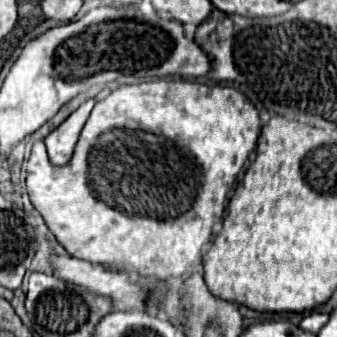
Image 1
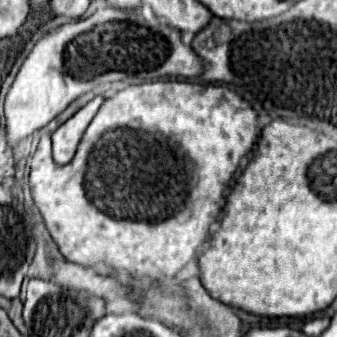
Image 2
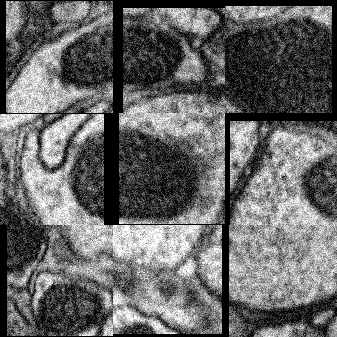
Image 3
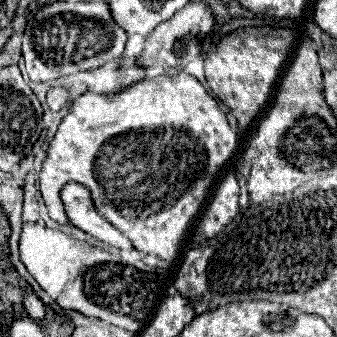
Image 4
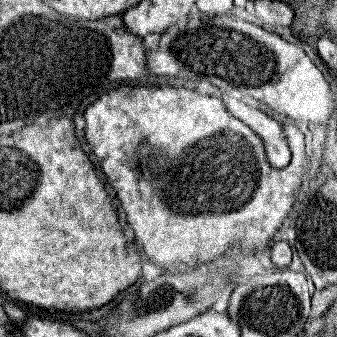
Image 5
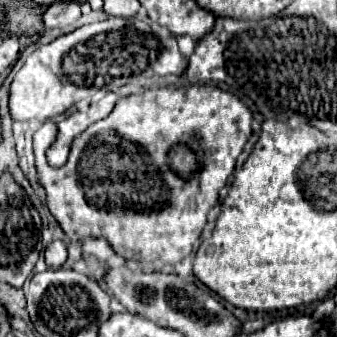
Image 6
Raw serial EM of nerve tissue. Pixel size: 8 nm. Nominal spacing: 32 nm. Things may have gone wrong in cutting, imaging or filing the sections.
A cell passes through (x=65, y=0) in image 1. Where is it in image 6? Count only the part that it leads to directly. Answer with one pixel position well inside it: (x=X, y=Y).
(x=59, y=15)

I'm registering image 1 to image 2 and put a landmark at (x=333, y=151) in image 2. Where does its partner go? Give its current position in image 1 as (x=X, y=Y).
(x=325, y=145)

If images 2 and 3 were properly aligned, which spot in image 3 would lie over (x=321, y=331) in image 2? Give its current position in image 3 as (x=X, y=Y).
(x=327, y=323)

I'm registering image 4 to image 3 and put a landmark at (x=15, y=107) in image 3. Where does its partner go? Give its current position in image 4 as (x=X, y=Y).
(x=29, y=246)

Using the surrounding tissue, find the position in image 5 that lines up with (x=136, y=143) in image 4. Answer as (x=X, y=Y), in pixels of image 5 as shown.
(x=217, y=202)

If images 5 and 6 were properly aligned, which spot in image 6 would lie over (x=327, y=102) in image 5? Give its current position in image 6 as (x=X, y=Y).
(x=9, y=102)

